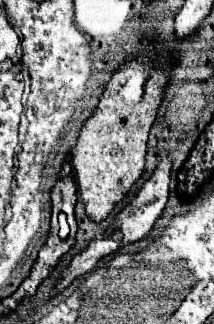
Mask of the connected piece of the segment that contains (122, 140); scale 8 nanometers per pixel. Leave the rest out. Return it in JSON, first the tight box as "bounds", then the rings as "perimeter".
{"bounds":[71,60,167,222],"perimeter":[[[129,60],[115,72],[111,82],[107,84],[101,102],[93,116],[85,122],[75,148],[71,150],[71,168],[73,168],[73,182],[77,184],[77,192],[81,194],[85,214],[93,222],[103,222],[109,212],[115,208],[117,202],[121,202],[131,186],[141,178],[145,170],[145,146],[147,146],[147,134],[151,124],[155,122],[155,110],[161,104],[161,94],[167,84],[167,78],[161,70],[149,70],[145,60]]]}

